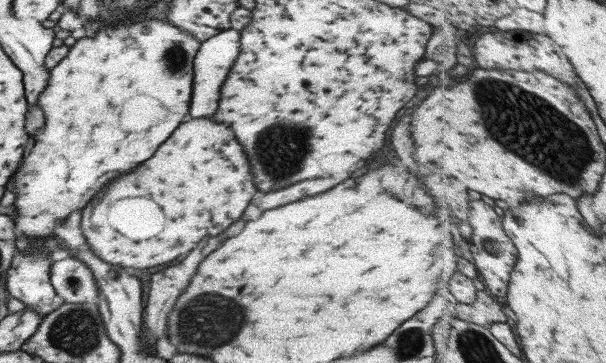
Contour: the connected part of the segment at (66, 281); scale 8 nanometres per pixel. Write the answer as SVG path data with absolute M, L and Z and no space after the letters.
M76 258L55 259L51 265L50 281L55 292L68 303L99 302L98 283L90 268Z

